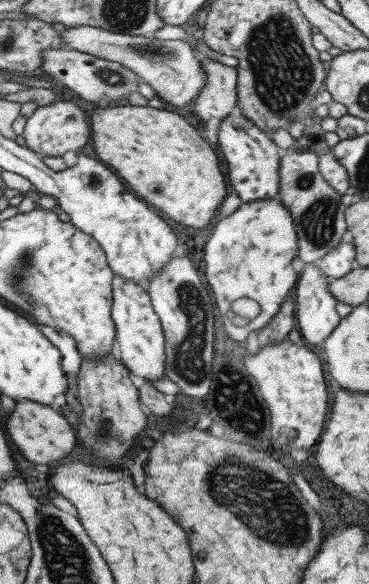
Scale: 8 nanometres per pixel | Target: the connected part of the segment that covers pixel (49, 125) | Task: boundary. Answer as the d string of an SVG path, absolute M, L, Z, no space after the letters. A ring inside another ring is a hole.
M56 100L45 106L37 106L25 120L22 137L25 147L42 156L57 157L67 151L79 152L89 139L87 117L80 107L63 100Z

